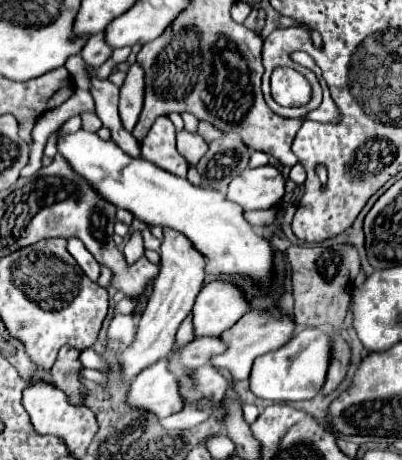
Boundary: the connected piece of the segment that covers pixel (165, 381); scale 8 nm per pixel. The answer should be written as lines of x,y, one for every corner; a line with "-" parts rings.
166,358
142,370
130,384
126,394
128,408
146,410
156,418
166,418
182,408
178,380
166,368

